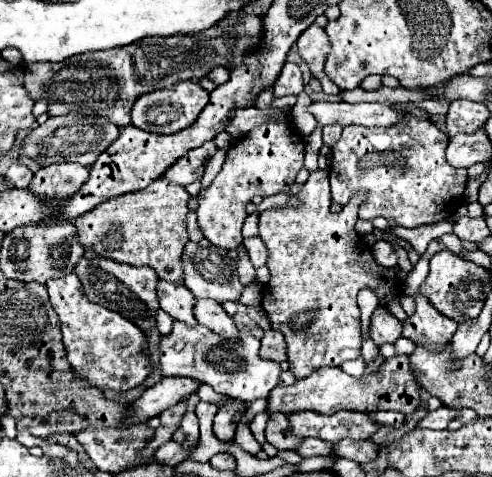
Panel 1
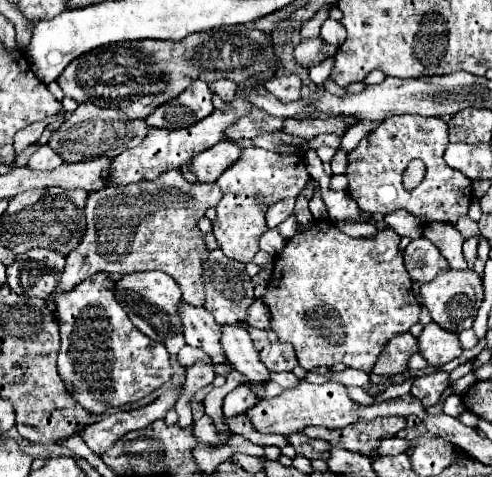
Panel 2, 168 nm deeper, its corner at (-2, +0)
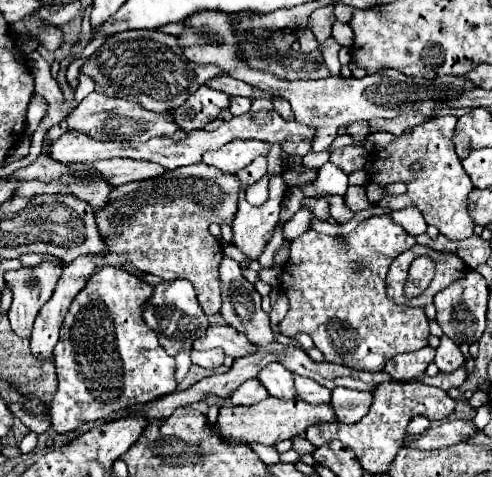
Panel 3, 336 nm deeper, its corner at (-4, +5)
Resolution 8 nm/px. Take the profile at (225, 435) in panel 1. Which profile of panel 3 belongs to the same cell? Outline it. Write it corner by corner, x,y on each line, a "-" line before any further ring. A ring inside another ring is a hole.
258,378
254,380
248,380
244,382
232,396
230,396
230,402
236,404
236,406
250,406
250,404
256,404
264,398
268,398
268,390
264,390
262,382

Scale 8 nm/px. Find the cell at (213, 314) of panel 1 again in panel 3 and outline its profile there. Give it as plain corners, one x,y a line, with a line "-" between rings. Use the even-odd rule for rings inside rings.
270,364
270,368
264,368
258,374
258,380
276,398
298,398
296,388
294,388
294,374
286,370
282,364
278,366

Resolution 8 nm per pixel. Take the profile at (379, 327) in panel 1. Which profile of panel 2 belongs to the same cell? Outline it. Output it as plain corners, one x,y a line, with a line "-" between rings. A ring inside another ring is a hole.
412,333
394,335
394,339
390,339
390,343
386,343
386,347
384,347
382,355
378,357
372,371
378,375
402,373
406,369
408,357
416,351
418,351
418,343
416,343

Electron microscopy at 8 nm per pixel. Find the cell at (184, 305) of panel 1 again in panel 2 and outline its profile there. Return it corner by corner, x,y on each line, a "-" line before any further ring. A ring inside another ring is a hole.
184,301
182,307
178,307
178,313
182,315
186,343
204,349
214,359
214,363
226,361
224,349
220,345
220,329
218,323
214,323
214,317
204,307
194,307

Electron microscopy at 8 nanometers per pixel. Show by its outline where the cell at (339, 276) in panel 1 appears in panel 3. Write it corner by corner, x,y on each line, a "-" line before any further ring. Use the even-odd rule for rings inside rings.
372,216
372,218
364,220
362,224
358,224
358,228
356,228
354,232
346,234
344,242
340,242
340,240
334,238
334,236
326,236
326,234
320,234
320,232
314,232
314,230
308,230
308,232
304,232
302,236
298,236
298,238
290,244
290,260
288,260
288,264
282,268
282,290
284,290
284,294
286,294
288,300
290,300
290,310
288,310
286,318
280,322
282,334
294,338
298,332
306,332
306,334
314,340
314,346
324,354
324,360
326,360
326,362
344,364
344,366
354,368
354,370
370,370
370,372
384,370
386,362
388,362
390,358
394,358
396,354
402,354
402,352
416,352
416,350
428,346
430,328
428,328
428,318
426,318
424,310
422,310
422,308
406,308
406,306
394,304
394,302
386,296
386,286
384,286
386,272
388,272
388,266
392,264
392,260
394,260
396,256
400,256
402,250
410,250
414,244
416,244
414,236
406,234
404,228
398,226
396,222
392,222
390,216
-
354,262
362,262
362,264
364,264
364,270
362,270
362,272
356,272
356,270
354,270

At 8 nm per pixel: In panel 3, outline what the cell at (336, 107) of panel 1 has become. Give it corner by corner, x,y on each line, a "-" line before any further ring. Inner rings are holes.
220,76
220,78
212,78
206,82
206,86
214,88
214,90
220,90
220,92
226,92
230,96
246,96
250,98
254,88
248,86
246,82
240,82
240,80
234,80
230,76

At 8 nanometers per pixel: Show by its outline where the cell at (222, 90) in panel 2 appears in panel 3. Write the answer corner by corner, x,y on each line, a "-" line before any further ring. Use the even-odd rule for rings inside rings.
234,96
232,98
232,102
230,102
230,112
232,112
232,116
240,116
240,114
244,114
244,112
248,112
250,110
250,98
242,98
242,96

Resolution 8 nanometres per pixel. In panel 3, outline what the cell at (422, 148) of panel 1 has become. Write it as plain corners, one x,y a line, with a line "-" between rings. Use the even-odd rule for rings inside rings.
440,116
432,122
420,124
410,132
404,132
396,138
388,148
382,152
376,152
370,156
370,162
366,166
366,172
372,182
378,186
388,186
394,182
404,182
408,186
408,192
402,196
386,196
380,200
380,206
386,206
390,210
402,210
402,208
418,208
426,220
426,224
432,224
444,234
448,240
464,240
470,238
474,232
472,218
468,214
466,198
468,192
474,188
468,180
468,174
464,172
460,158
454,154
452,134
456,128
454,116
-
420,158
424,158
424,170
412,172
412,164
416,164

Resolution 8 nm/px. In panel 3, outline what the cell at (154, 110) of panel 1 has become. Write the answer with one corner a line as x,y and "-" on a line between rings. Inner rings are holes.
200,86
182,106
172,110
172,114
182,130
200,130
208,122
216,120
224,108
228,108
230,98
232,96
224,92
216,92
208,86

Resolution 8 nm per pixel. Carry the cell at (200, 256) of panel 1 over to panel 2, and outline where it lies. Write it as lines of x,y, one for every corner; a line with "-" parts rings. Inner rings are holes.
214,249
208,253
208,257
204,259
204,291
206,291
206,299
204,299
204,307
214,315
216,323
242,323
242,319
246,317
246,309
254,303
254,287
250,281
250,275
246,273
244,265
228,259
222,251

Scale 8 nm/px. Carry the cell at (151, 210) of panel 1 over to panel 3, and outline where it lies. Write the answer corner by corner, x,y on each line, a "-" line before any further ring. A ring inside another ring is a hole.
204,162
168,170
168,174
162,174
160,178
118,186
110,194
106,208
96,212
100,234
110,252
106,256
80,256
64,266
62,278
58,280
52,298
44,304
34,322
30,352
40,360
52,356
64,314
68,312
72,298
86,286
86,276
90,276
92,270
100,266
132,264
144,272
160,276
162,280
190,280
198,292
202,310
208,316
218,314
222,306
222,282
218,276
222,248
220,242
208,232
208,226
212,222
220,226
232,226
238,192
240,180
234,174
216,170

